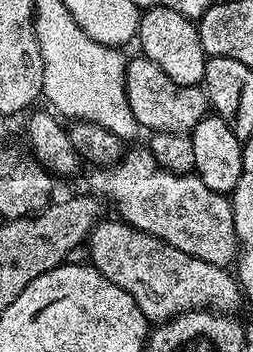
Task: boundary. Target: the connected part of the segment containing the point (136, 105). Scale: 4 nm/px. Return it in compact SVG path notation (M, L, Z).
M136 56L135 59L132 57L127 63L125 92L129 100L129 108L133 108L133 116L137 124L147 132L164 130L190 134L191 129L209 113L207 91L202 85L177 84L169 80L169 76L165 76L165 72L161 72L161 68L153 64L153 60L142 56Z

